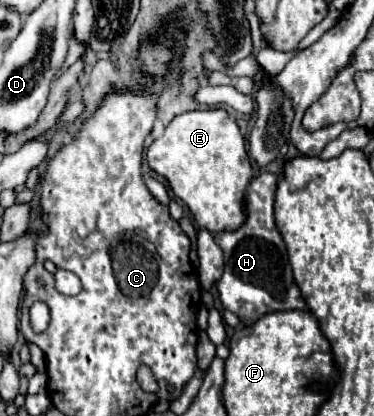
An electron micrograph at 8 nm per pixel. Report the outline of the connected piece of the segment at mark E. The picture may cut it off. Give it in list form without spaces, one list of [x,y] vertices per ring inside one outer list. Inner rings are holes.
[[[207,109],[207,111],[187,111],[187,113],[177,115],[167,125],[165,133],[149,145],[147,163],[157,175],[167,179],[175,197],[181,199],[189,207],[189,211],[199,227],[203,227],[211,233],[221,233],[221,231],[235,231],[243,225],[243,221],[245,221],[243,197],[245,197],[245,189],[253,177],[253,169],[251,169],[251,163],[249,163],[249,157],[245,151],[243,135],[239,133],[237,123],[229,119],[227,111]]]

